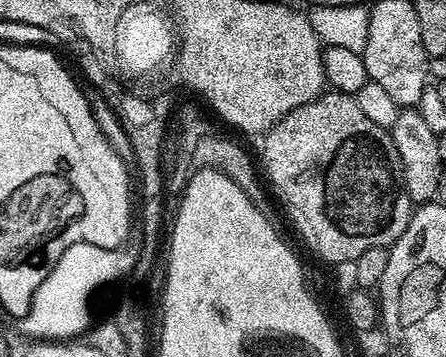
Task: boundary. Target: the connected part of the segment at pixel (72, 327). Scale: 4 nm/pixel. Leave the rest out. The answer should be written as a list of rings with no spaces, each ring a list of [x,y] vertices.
[[[89,243],[70,245],[70,249],[66,249],[66,253],[62,253],[58,265],[54,265],[54,269],[50,269],[50,277],[46,277],[46,281],[42,281],[42,285],[38,285],[32,298],[33,304],[46,303],[50,305],[50,325],[46,327],[32,326],[30,331],[33,340],[68,341],[73,337],[83,336],[89,330],[88,302],[91,301],[92,294],[99,287],[117,282],[112,276],[114,271],[104,271],[106,265],[102,265],[102,255],[104,253],[100,253],[98,245]]]

